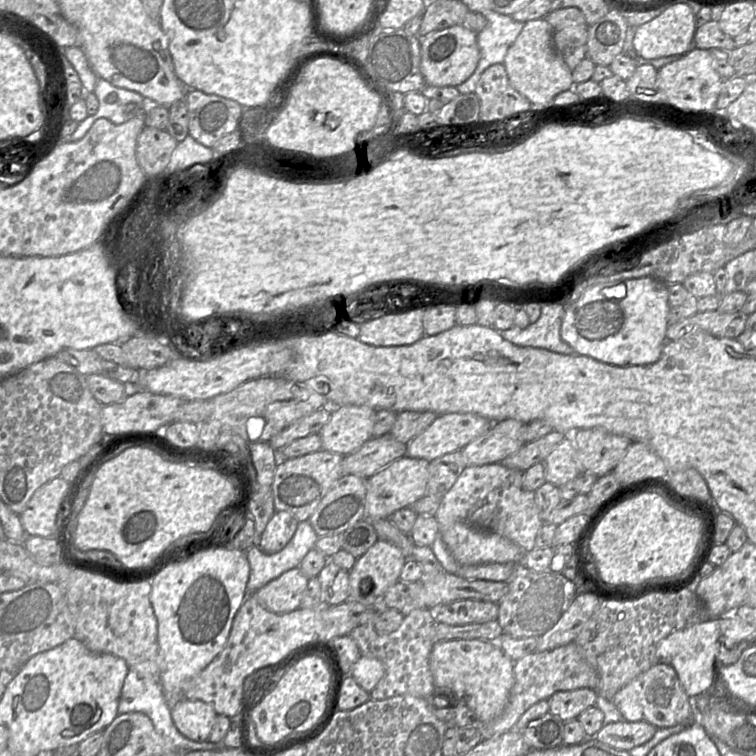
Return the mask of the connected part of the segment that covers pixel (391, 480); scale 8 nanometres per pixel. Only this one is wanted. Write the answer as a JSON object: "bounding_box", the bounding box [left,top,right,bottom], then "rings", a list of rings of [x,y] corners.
{"bounding_box":[366,456,429,520],"rings":[[[404,456],[376,472],[366,480],[366,517],[370,520],[389,519],[397,510],[411,507],[426,495],[429,462]]]}

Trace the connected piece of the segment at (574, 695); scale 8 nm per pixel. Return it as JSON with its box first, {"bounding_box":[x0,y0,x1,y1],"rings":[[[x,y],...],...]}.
{"bounding_box":[549,688,597,722],"rings":[[[579,688],[555,692],[549,699],[549,712],[563,722],[575,719],[585,709],[595,706],[597,693],[594,689]]]}

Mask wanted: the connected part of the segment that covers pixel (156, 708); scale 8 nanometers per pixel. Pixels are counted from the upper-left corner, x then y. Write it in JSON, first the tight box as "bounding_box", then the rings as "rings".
{"bounding_box":[118,669,221,752],"rings":[[[129,669],[125,678],[118,705],[119,714],[130,712],[141,712],[146,714],[151,719],[156,731],[164,738],[168,738],[179,751],[192,752],[220,749],[221,744],[213,744],[208,741],[194,742],[181,735],[172,721],[170,704],[158,678],[142,677],[133,669]]]}

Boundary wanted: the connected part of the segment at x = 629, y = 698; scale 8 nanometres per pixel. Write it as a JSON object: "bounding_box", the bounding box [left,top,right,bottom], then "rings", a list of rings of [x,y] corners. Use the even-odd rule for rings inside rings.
{"bounding_box":[612,662,693,728],"rings":[[[658,662],[622,687],[612,698],[612,703],[629,722],[645,721],[657,728],[693,722],[689,696],[674,668],[665,663]]]}

